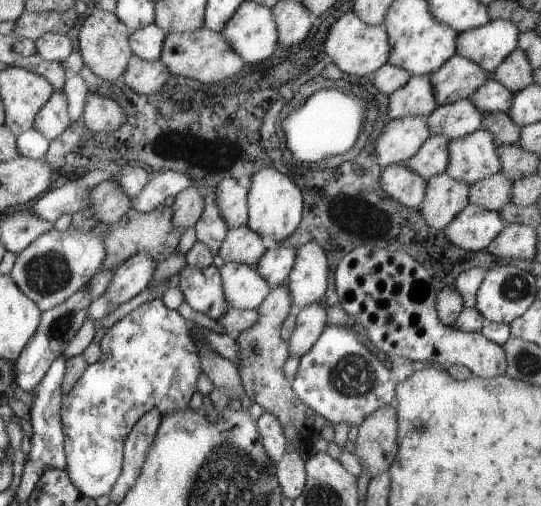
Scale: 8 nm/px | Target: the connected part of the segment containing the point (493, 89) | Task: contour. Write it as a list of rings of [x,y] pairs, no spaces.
[[[490,78],[477,91],[473,92],[470,100],[483,114],[506,113],[510,108],[513,96],[514,93]]]

